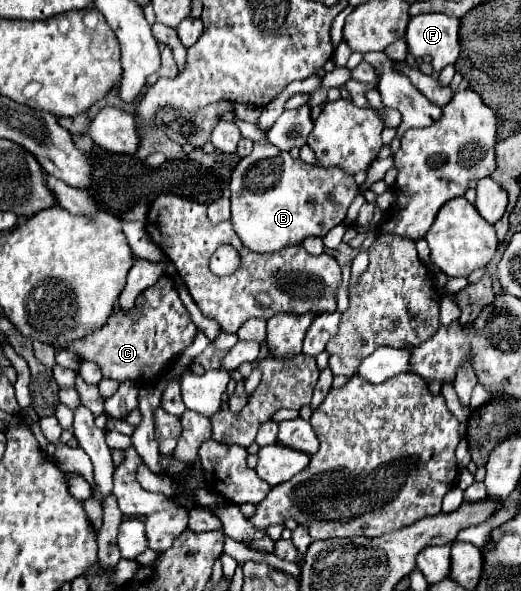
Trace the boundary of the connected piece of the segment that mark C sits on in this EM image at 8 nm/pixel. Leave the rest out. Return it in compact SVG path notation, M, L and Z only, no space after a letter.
M162 276L154 286L150 286L136 298L136 306L132 312L124 314L122 310L114 310L108 322L98 332L70 342L64 348L78 354L82 360L96 362L104 378L114 378L118 382L152 382L156 374L166 368L168 362L172 362L194 342L196 332L198 330L190 320L190 314L184 308L172 280L168 276Z

